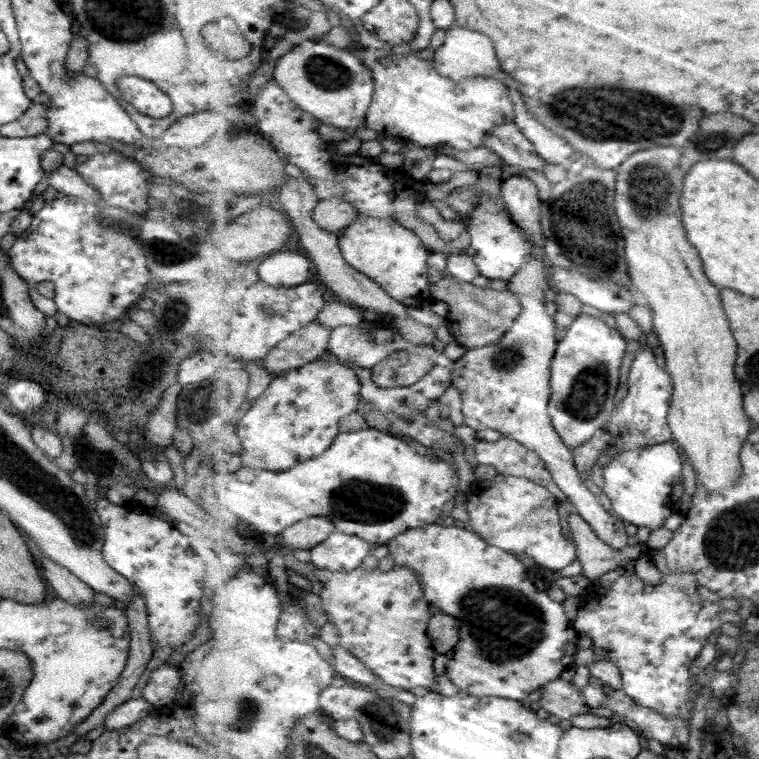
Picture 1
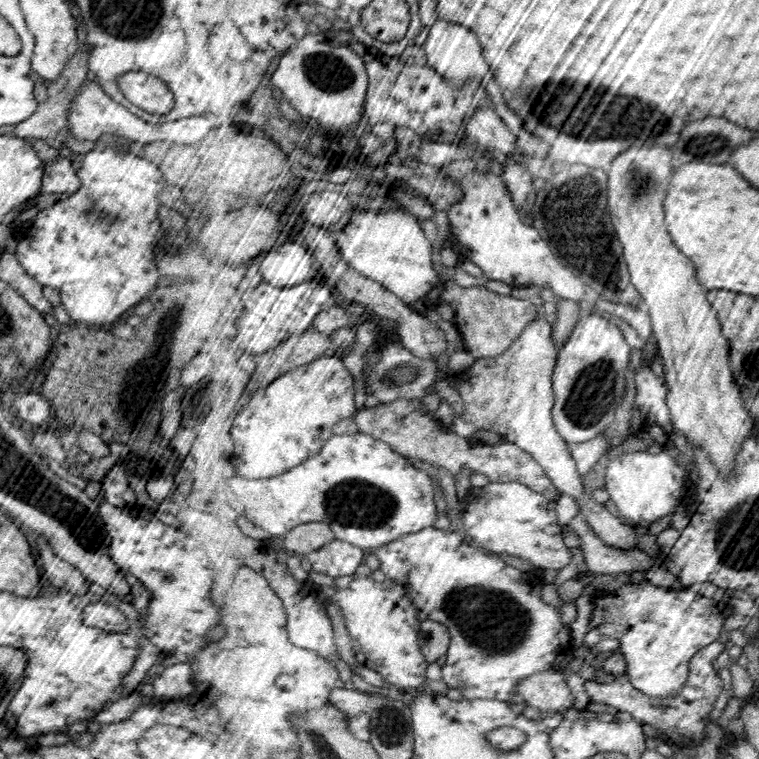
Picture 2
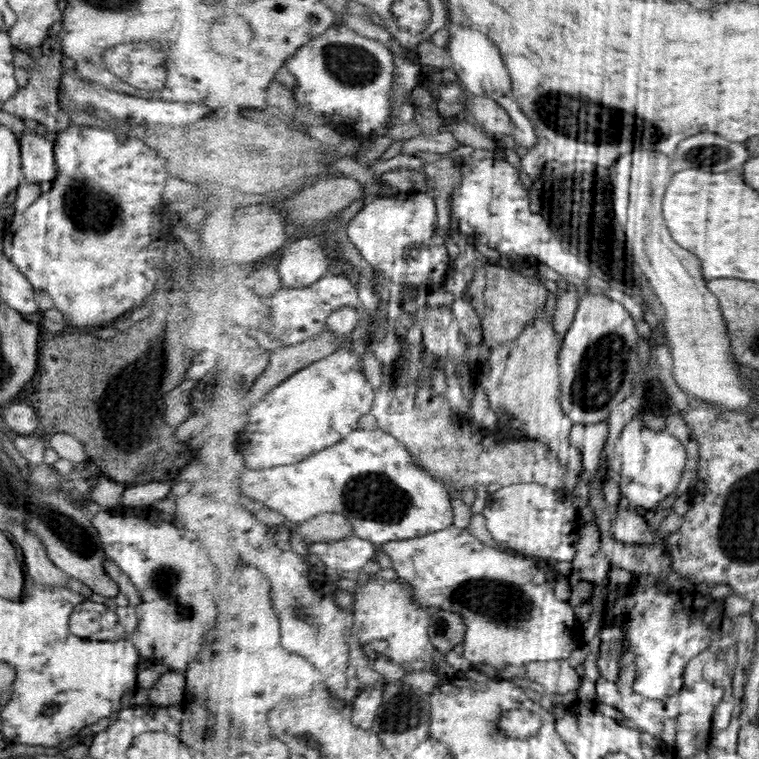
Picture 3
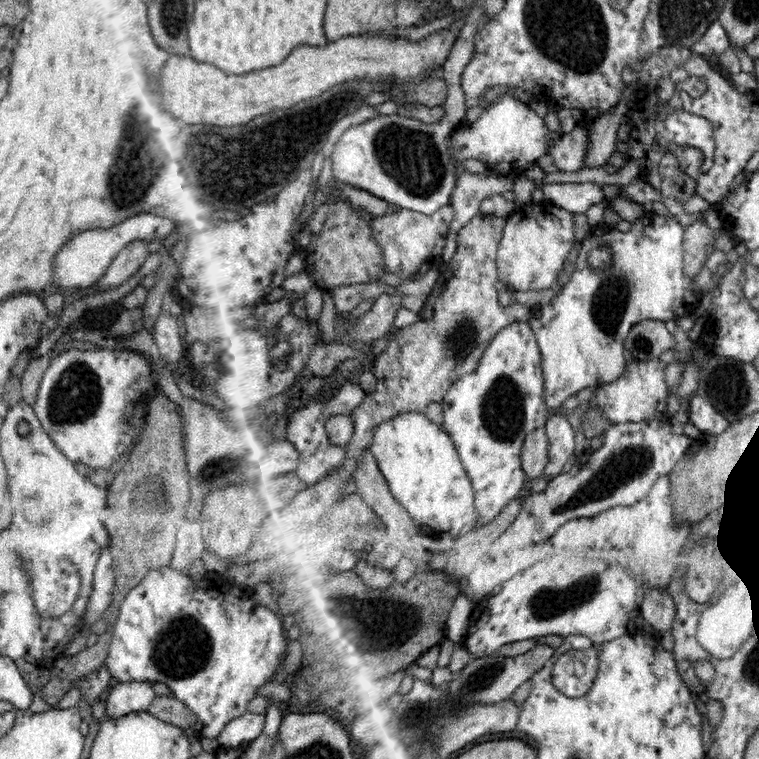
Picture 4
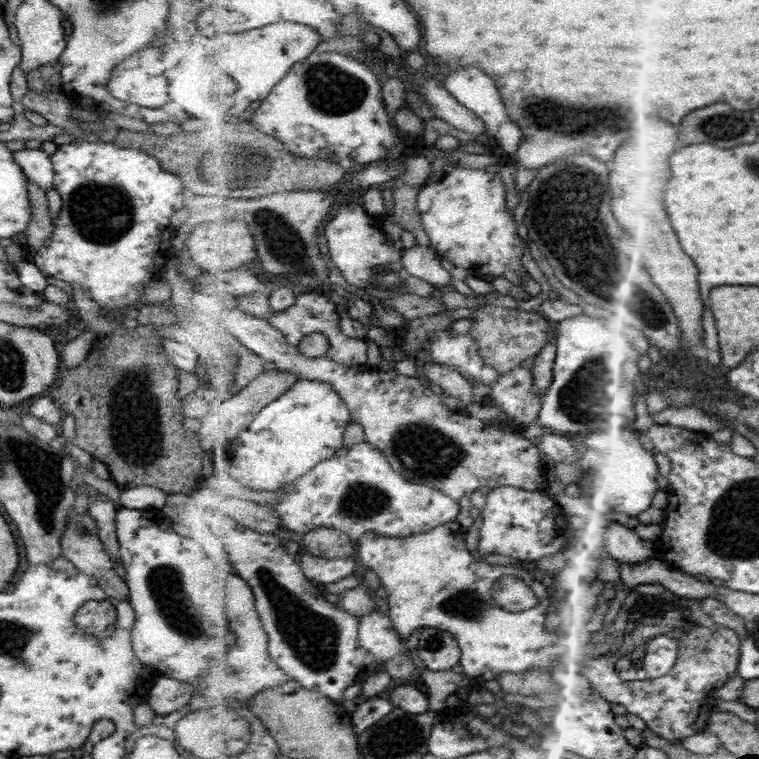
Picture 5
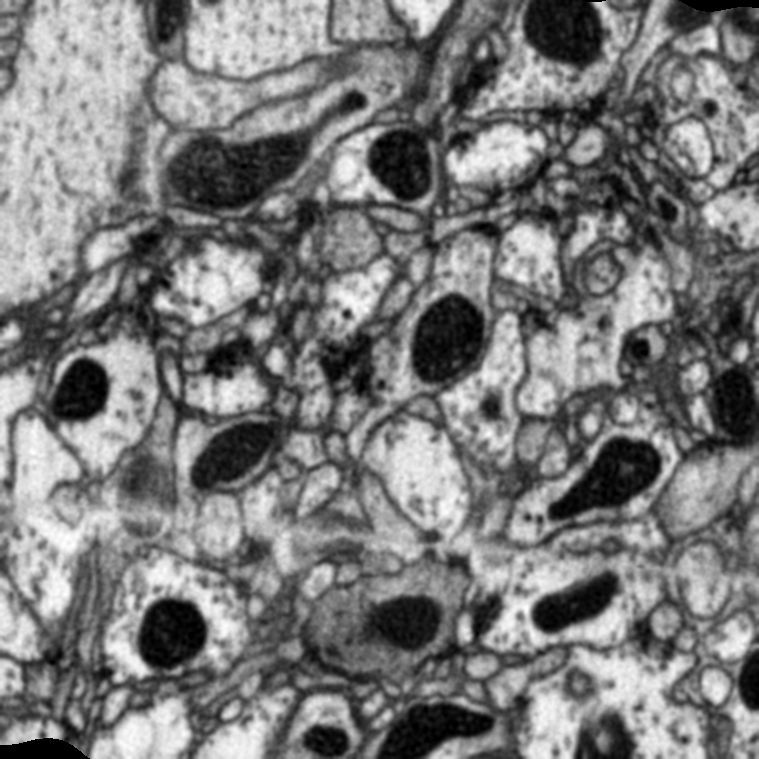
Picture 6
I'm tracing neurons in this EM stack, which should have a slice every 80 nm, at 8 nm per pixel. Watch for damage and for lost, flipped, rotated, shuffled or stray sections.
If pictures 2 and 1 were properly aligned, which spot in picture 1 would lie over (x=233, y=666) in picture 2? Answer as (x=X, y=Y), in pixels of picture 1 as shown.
(x=218, y=668)

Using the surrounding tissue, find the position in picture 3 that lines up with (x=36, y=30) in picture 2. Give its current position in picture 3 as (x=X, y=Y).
(x=17, y=6)

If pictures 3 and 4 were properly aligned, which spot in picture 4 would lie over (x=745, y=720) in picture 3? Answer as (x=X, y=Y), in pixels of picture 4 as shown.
(x=748, y=60)

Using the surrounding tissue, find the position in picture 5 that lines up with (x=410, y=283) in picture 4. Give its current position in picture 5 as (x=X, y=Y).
(x=474, y=398)

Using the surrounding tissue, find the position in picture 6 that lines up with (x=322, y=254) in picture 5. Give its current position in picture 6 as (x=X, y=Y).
(x=241, y=421)

